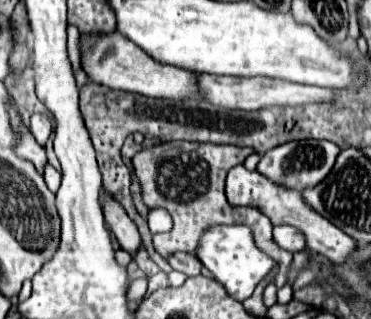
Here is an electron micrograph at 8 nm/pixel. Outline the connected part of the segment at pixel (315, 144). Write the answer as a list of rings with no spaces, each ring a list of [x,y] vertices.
[[[298,140],[298,142],[282,144],[282,146],[266,152],[256,170],[282,186],[302,190],[302,188],[318,184],[322,178],[328,176],[338,152],[340,152],[340,148],[328,140]]]

